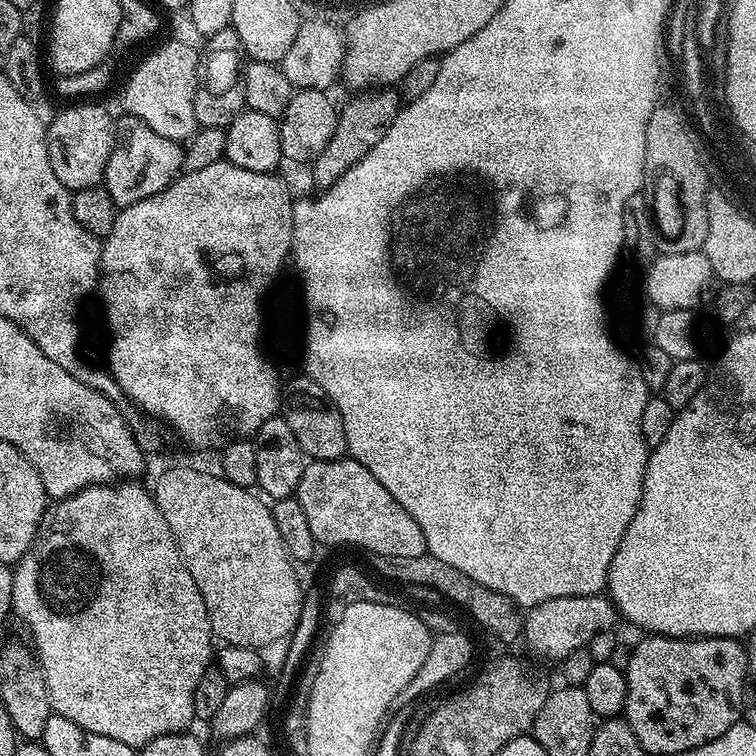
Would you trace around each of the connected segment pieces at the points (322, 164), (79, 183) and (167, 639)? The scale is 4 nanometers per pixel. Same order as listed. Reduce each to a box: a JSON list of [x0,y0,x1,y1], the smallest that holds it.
[[310,86,402,190],[47,102,118,193],[12,482,214,750]]

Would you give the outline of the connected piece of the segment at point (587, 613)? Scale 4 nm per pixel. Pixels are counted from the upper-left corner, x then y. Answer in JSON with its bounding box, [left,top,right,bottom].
[522,595,618,662]

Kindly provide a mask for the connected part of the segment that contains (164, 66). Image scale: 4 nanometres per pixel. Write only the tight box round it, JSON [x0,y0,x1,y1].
[124,40,202,142]

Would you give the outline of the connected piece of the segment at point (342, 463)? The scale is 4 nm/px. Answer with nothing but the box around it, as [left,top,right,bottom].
[294,458,428,558]

